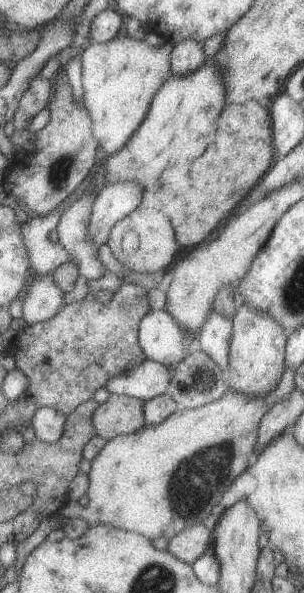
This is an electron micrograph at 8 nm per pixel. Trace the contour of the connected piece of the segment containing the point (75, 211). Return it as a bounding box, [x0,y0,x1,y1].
[56,186,108,279]

